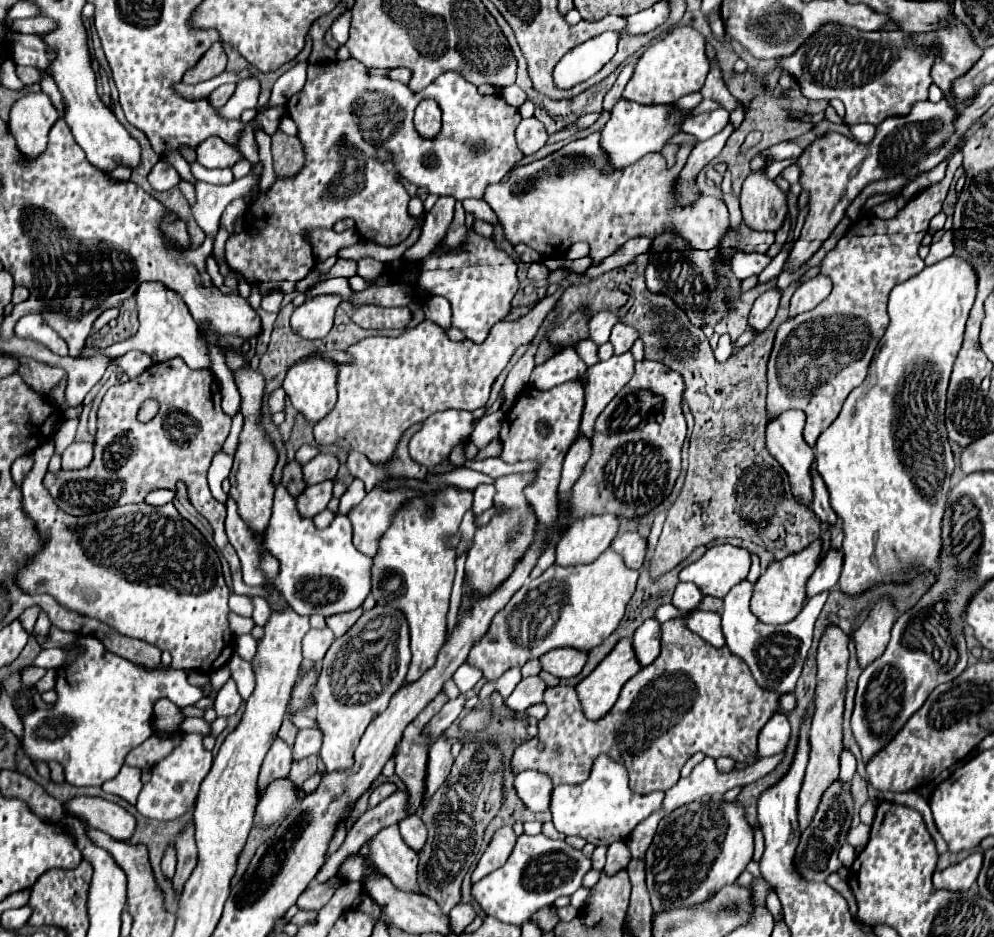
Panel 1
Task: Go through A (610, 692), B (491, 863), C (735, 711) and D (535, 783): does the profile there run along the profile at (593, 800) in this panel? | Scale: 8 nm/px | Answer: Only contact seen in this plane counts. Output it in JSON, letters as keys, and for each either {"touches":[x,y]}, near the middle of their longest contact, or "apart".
{"A":"apart","B":"apart","C":{"touches":[622,765]},"D":{"touches":[549,798]}}

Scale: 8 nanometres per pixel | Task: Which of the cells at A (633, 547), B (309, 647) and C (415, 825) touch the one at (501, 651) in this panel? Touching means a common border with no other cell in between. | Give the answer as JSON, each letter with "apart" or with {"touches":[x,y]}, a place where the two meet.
{"A":{"touches":[623,560]},"B":"apart","C":"apart"}

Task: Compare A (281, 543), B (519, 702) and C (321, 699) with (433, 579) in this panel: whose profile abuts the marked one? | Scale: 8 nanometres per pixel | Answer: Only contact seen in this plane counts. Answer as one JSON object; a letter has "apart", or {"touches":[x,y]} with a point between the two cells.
{"A":{"touches":[371,575]},"B":"apart","C":{"touches":[409,633]}}

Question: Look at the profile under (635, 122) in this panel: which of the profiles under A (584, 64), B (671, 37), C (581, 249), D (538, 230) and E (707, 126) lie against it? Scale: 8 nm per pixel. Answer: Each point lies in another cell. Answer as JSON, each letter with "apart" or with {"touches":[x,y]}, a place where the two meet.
{"A":"apart","B":{"touches":[644,104]},"C":"apart","D":{"touches":[620,167]},"E":{"touches":[680,122]}}

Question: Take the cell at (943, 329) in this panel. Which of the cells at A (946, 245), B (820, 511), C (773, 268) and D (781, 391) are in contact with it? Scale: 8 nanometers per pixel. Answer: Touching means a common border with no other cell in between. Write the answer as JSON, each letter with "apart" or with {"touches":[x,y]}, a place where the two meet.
{"A":{"touches":[940,261]},"B":{"touches":[827,490]},"C":"apart","D":{"touches":[874,354]}}

